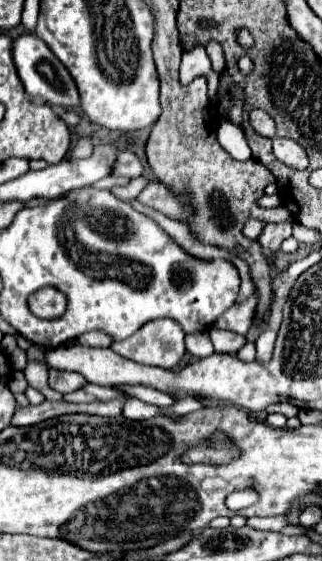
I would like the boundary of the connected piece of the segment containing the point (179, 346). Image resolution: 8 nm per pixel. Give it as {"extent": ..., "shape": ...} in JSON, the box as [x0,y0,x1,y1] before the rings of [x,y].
{"extent":[111,319,186,371],"shape":[[[155,319],[131,337],[115,341],[111,349],[129,361],[171,371],[186,353],[185,333],[173,319]]]}

